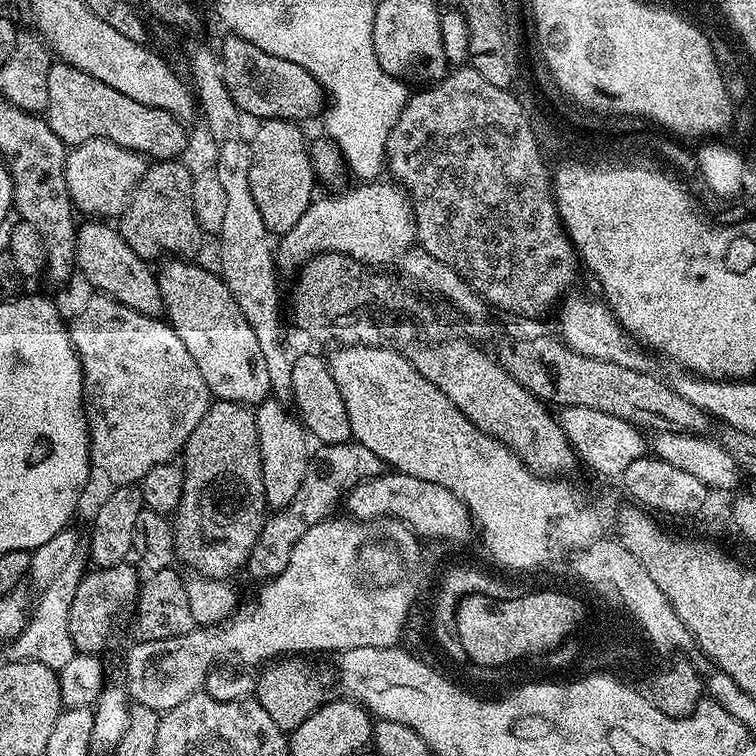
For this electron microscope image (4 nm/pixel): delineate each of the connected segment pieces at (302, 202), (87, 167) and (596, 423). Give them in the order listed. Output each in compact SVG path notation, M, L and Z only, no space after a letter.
M261 120L257 123L257 134L254 135L252 144L252 161L250 162L250 194L254 196L254 203L258 206L258 214L262 214L262 222L266 222L269 233L272 234L283 234L284 232L291 229L292 226L302 217L308 207L313 202L314 193L312 191L316 188L318 183L318 177L312 166L312 157L310 155L310 144L309 141L304 141L304 132L299 123L290 120Z
M102 138L87 140L75 145L66 158L66 186L70 190L70 198L77 209L85 212L88 218L116 218L128 207L128 199L150 167L149 161L140 153L118 146L114 142Z
M570 406L559 409L558 419L579 463L593 468L600 476L619 478L630 462L646 455L645 435L635 424L614 418L614 414L606 414L590 406Z

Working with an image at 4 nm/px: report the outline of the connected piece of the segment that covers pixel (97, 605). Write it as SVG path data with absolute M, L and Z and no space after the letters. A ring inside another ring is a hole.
M125 562L109 568L93 567L92 572L85 571L81 575L78 590L74 590L74 602L70 602L68 611L68 636L76 652L103 653L103 648L112 636L112 627L115 626L116 619L127 608L129 611L135 605L136 595L140 593L142 576L130 565L131 563Z

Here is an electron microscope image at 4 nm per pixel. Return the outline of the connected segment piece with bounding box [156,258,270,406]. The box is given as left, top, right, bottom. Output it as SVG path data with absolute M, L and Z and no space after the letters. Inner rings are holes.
M168 258L159 265L161 268L156 272L156 281L164 299L163 315L178 334L178 338L182 338L186 350L190 350L190 358L194 358L194 366L198 366L202 382L206 382L209 393L216 400L259 406L269 399L270 373L266 371L266 361L262 359L258 338L254 338L250 322L246 322L234 294L224 285L223 279L213 269L212 273L210 269L192 263L196 262L188 258Z

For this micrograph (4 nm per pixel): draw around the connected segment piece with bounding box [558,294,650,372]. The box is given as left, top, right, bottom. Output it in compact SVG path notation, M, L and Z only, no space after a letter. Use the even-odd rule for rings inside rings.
M569 295L558 308L558 313L560 312L558 336L559 339L563 340L564 345L578 354L586 354L586 358L614 362L618 366L626 366L639 372L649 371L649 353L624 331L623 326L616 321L616 316L607 303L600 298L591 300L588 296L576 295Z

